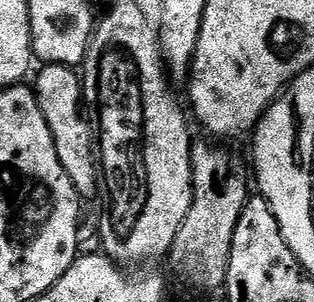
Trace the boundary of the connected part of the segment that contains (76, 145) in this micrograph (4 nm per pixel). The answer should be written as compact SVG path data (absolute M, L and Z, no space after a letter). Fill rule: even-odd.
M44 64L41 69L40 73L39 71L35 73L37 76L34 91L36 101L39 102L42 114L46 118L46 126L50 126L54 150L58 150L58 162L62 162L62 170L70 174L70 182L74 182L76 193L81 198L97 195L98 156L94 151L93 129L91 132L87 122L84 121L81 73L67 64Z

